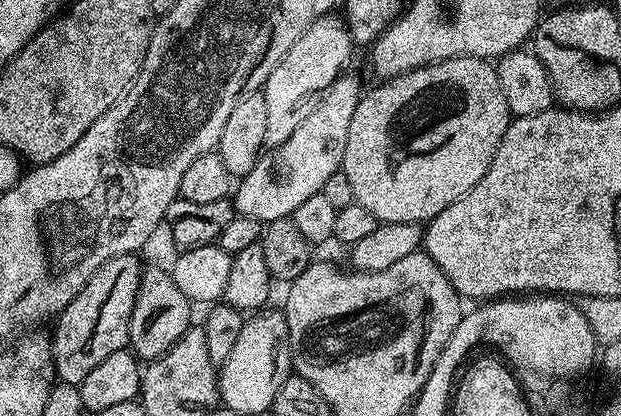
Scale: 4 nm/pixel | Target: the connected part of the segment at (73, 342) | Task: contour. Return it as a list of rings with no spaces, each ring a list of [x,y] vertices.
[[[132,252],[120,254],[104,262],[98,267],[96,274],[92,274],[92,278],[82,287],[80,294],[76,294],[76,298],[68,302],[65,310],[58,313],[56,317],[58,325],[55,326],[54,332],[52,331],[50,349],[54,355],[54,371],[61,383],[75,386],[81,384],[84,378],[88,378],[92,366],[100,366],[100,362],[104,362],[108,354],[116,354],[127,347],[130,338],[130,315],[132,306],[136,302],[143,267],[143,261]]]

